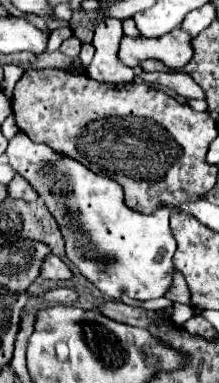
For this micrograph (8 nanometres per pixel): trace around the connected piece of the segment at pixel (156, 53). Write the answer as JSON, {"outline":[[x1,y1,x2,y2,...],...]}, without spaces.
{"outline":[[173,29,171,33,161,35,157,39,123,35,117,55,119,55,121,63,131,67,131,69,139,67,147,59,157,59,167,69,179,71,193,57,191,35,187,31,183,31,183,29]]}

